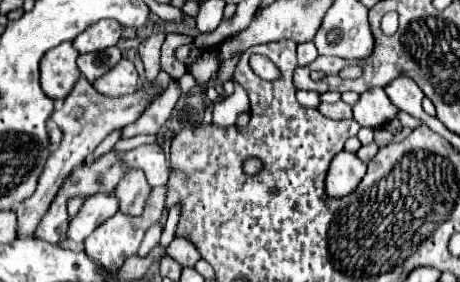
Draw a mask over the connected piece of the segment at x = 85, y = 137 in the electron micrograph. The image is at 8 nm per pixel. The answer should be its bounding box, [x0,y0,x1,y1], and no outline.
[17,78,157,238]

